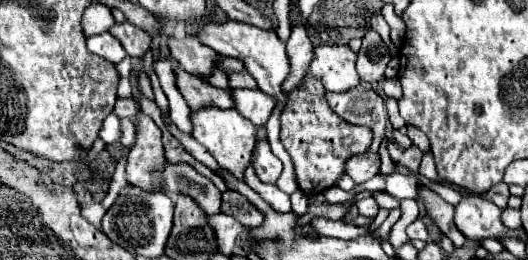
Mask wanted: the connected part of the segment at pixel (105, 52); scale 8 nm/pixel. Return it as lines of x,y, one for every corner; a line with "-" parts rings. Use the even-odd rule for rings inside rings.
100,33
94,37
88,37
88,49
92,53
108,59
110,63
120,63
126,57
124,47
110,33

